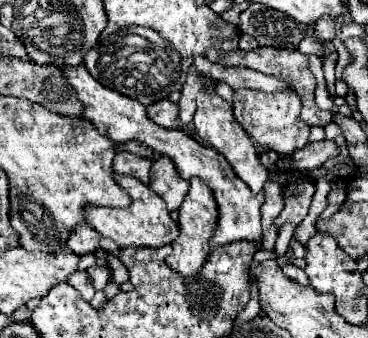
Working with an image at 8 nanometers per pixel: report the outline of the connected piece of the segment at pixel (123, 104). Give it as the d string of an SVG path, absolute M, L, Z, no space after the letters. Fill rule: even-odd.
M80 63L78 67L68 67L62 65L58 67L62 77L66 79L66 83L76 91L78 101L84 105L82 109L82 117L88 119L100 133L110 133L110 139L116 143L126 143L126 141L140 141L142 145L150 147L154 153L166 155L172 159L172 163L176 165L176 171L182 179L190 179L190 177L200 177L214 193L214 199L218 203L218 227L216 233L212 235L210 247L216 245L224 245L224 243L232 243L232 241L260 241L262 237L262 227L260 227L260 207L264 203L264 193L254 195L250 191L250 187L240 181L236 177L236 173L230 169L228 161L214 151L212 147L204 147L200 145L196 139L192 139L190 135L186 135L180 129L164 129L160 125L156 125L154 121L150 121L146 117L146 107L122 93L110 91L104 85L100 85L84 67L84 63Z

